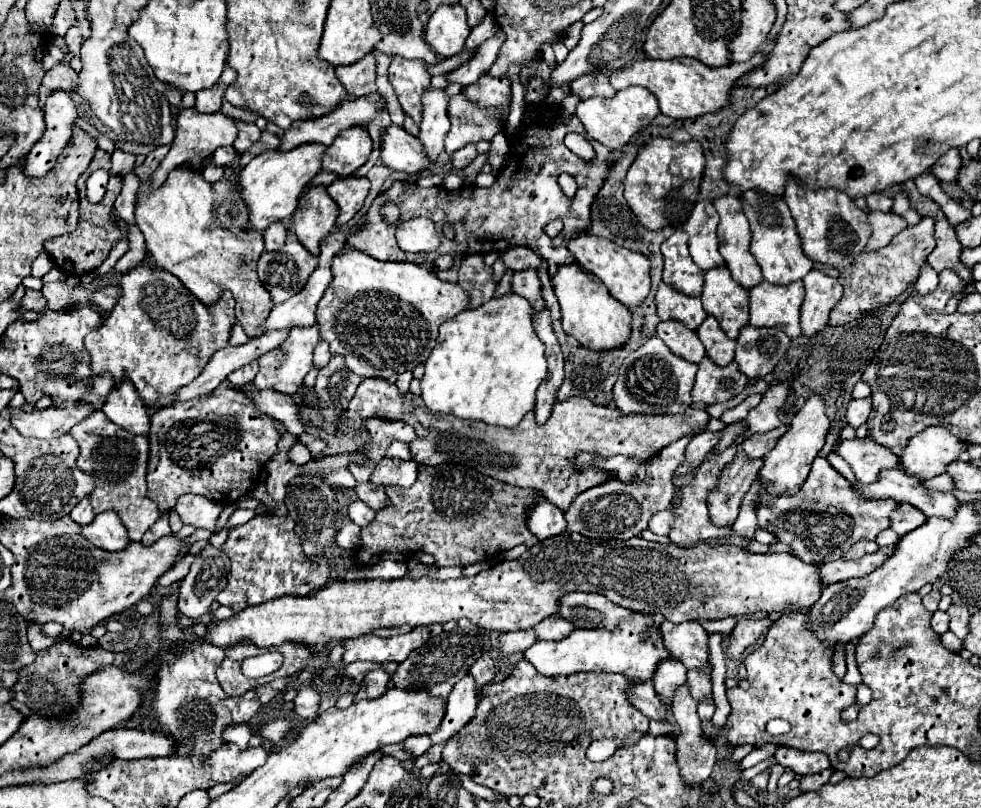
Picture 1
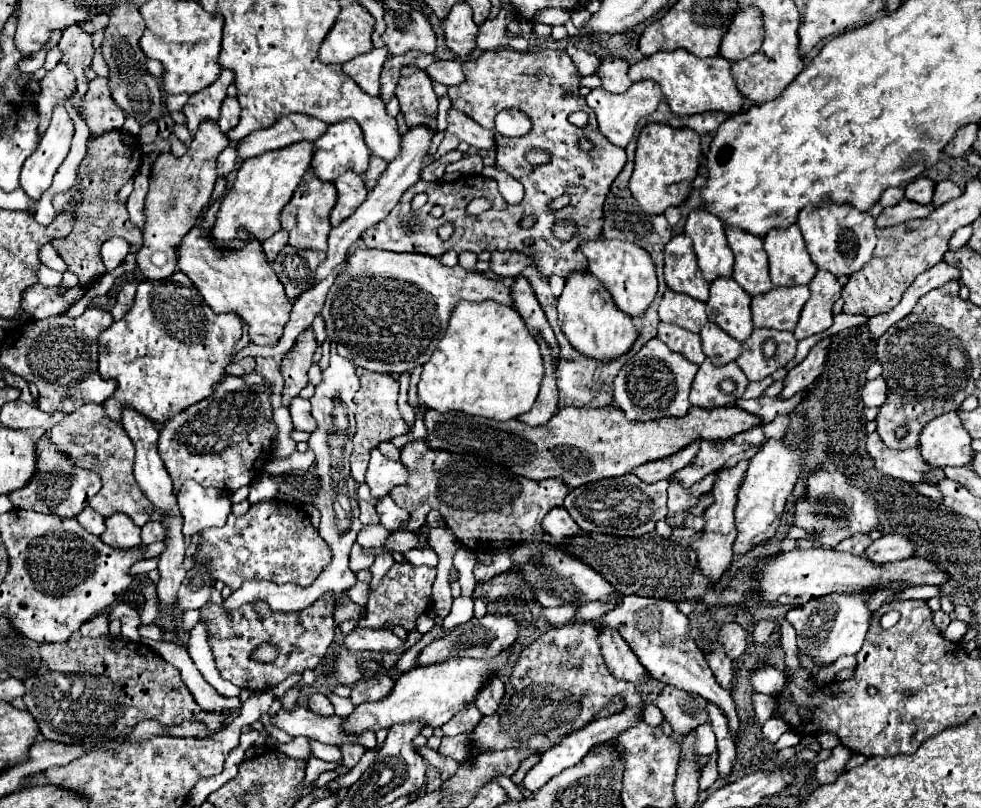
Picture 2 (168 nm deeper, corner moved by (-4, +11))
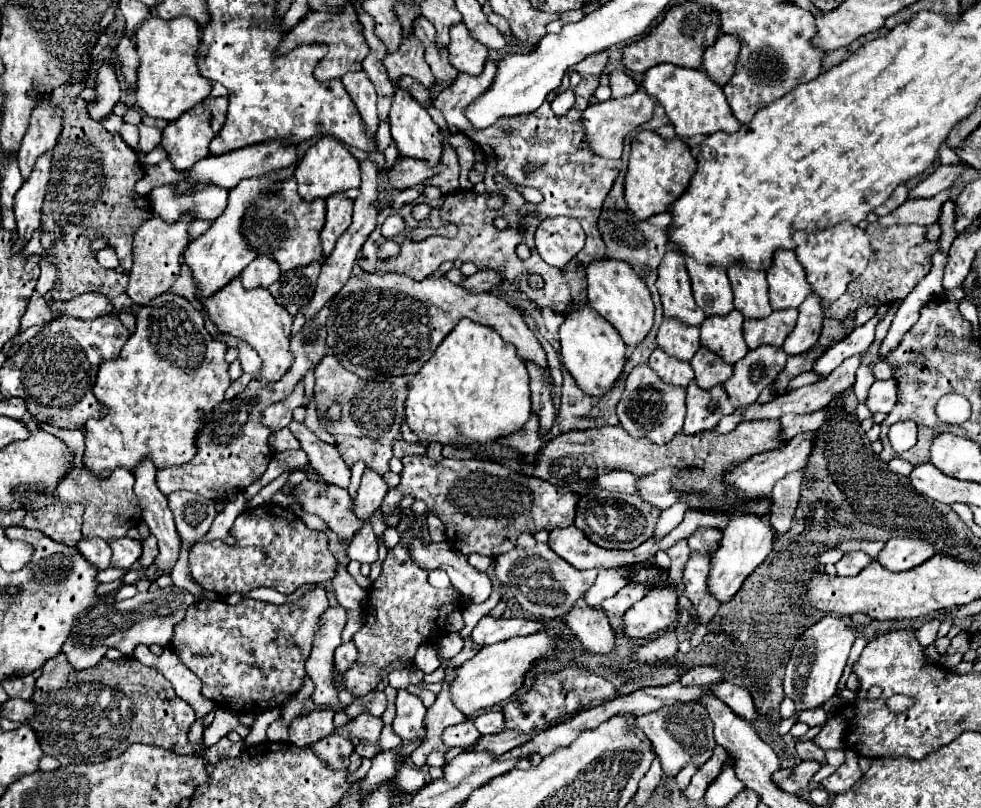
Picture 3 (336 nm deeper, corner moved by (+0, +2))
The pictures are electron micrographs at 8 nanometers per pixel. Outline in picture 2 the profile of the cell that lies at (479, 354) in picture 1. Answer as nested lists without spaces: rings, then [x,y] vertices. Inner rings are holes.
[[[462,301],[452,311],[438,349],[422,367],[418,399],[438,413],[462,411],[494,421],[510,421],[532,409],[542,373],[538,343],[512,307],[494,301]]]

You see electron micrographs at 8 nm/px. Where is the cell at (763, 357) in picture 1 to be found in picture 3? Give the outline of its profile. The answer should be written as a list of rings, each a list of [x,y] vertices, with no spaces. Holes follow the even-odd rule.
[[[758,346],[756,350],[748,350],[748,354],[734,364],[734,374],[728,382],[724,382],[734,408],[752,404],[784,370],[786,358],[784,350],[774,346]]]

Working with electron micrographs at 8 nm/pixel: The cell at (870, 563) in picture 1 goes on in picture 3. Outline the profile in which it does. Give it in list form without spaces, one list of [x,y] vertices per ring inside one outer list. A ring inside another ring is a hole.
[[[892,538],[886,542],[884,550],[878,554],[878,562],[894,572],[910,570],[932,558],[936,550],[924,540],[910,540],[910,538]]]

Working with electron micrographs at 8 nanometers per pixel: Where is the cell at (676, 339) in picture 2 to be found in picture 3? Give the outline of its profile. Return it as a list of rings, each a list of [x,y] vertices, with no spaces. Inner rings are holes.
[[[660,348],[652,352],[648,362],[664,382],[670,382],[676,386],[688,386],[692,382],[692,364],[680,362],[678,358],[668,358],[668,354],[664,354],[664,350]]]

